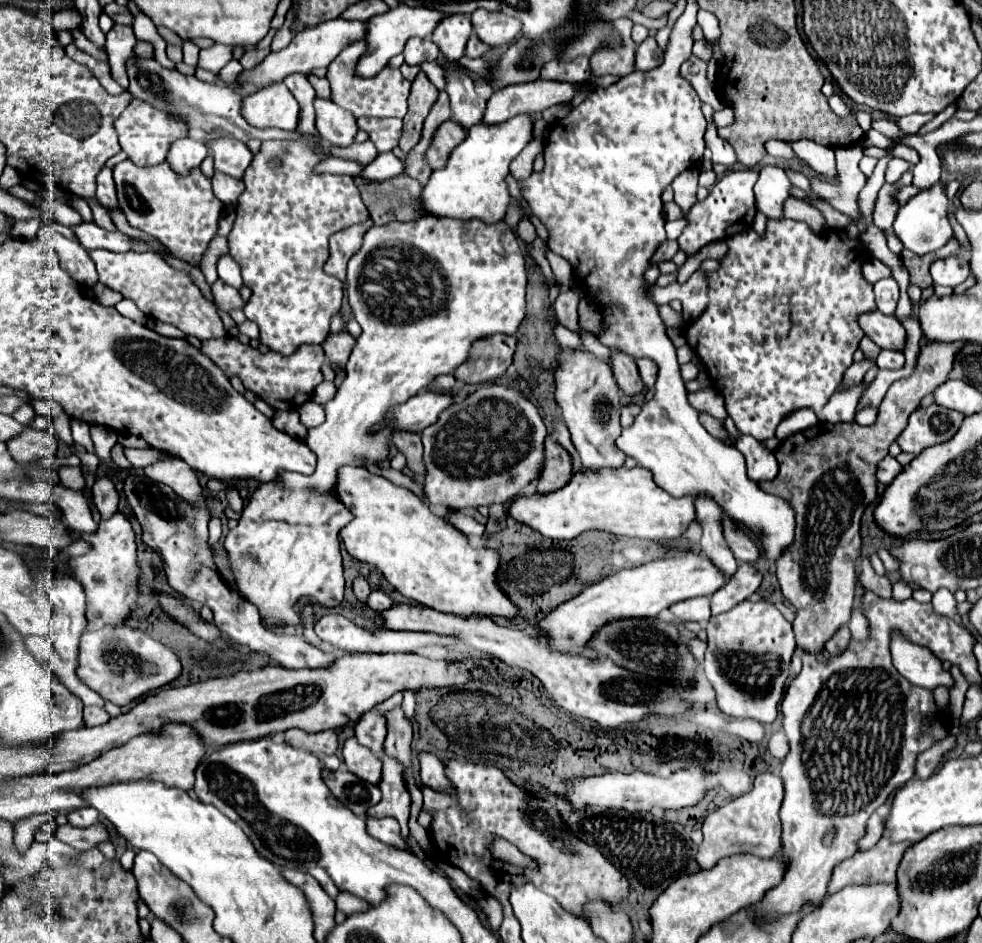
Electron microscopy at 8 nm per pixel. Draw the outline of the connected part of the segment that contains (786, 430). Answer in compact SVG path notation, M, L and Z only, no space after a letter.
M804 409L804 411L796 411L796 415L788 415L788 419L784 419L784 423L780 423L778 427L778 439L786 439L798 431L804 431L812 425L816 425L818 419L814 417L812 409Z

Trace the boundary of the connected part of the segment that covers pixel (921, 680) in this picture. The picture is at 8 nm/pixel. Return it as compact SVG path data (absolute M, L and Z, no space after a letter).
M892 631L890 635L890 653L894 667L912 685L930 691L934 691L938 685L946 689L954 687L954 677L942 667L942 661L928 647L912 643L900 631Z

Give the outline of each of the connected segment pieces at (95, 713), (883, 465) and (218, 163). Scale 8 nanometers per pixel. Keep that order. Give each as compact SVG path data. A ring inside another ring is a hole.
M84 707L84 725L102 725L106 723L110 717L102 707Z
M886 455L886 457L878 463L876 479L878 479L880 485L888 485L900 471L902 471L902 465L900 465L892 455Z
M216 139L210 143L214 153L214 169L232 177L242 177L252 163L252 151L234 139Z

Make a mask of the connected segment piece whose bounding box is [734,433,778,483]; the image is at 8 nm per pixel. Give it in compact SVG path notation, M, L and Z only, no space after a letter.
M742 435L736 439L734 447L744 453L748 477L756 483L772 481L778 475L778 461L770 449L766 449L760 441L752 439L752 435Z

